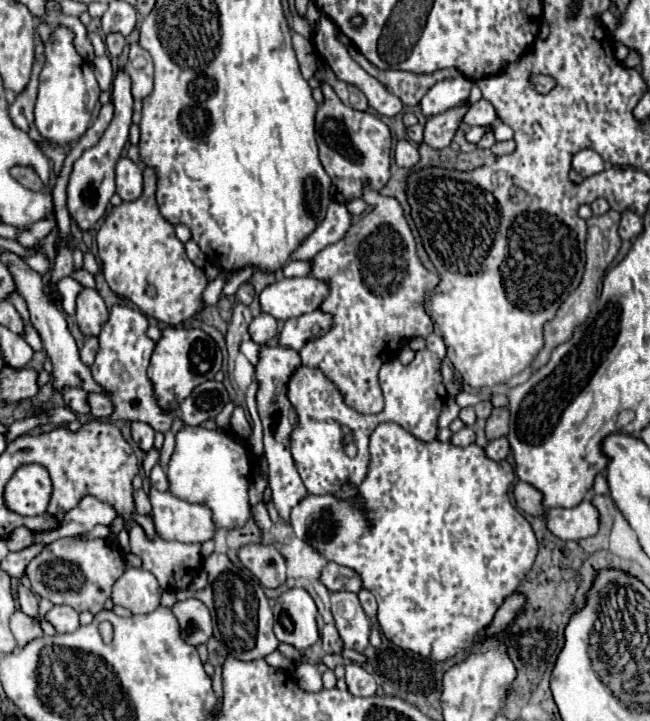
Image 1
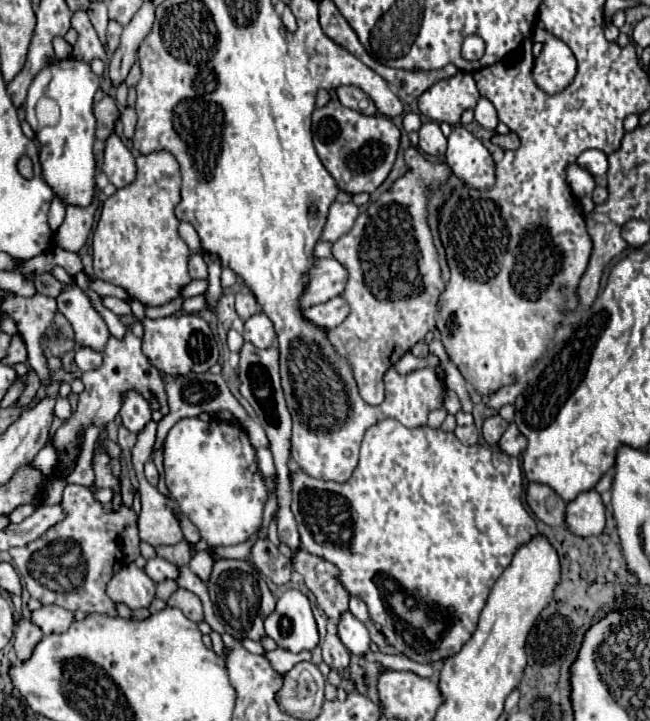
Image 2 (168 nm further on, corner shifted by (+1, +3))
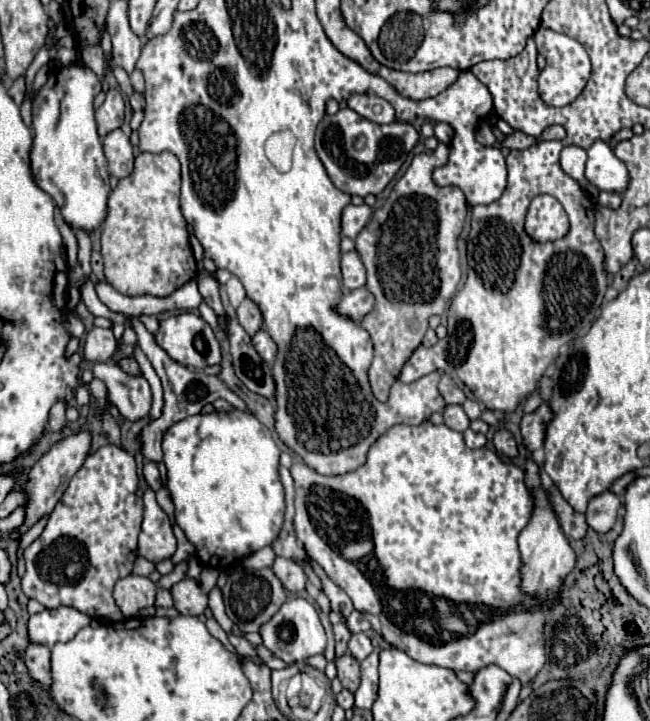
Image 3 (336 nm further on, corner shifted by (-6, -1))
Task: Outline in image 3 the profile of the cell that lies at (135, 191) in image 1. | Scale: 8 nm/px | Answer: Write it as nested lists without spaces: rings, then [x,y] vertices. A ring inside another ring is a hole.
[[[116,129],[114,133],[108,133],[102,143],[104,155],[108,159],[108,173],[116,179],[128,177],[134,171],[134,153],[130,139],[122,133],[122,129]]]

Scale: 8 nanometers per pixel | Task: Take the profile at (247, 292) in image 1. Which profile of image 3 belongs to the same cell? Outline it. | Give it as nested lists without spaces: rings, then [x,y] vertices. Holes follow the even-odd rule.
[[[244,299],[242,305],[236,309],[238,313],[238,323],[250,333],[254,335],[260,327],[262,327],[262,313],[258,309],[258,305],[252,299]]]

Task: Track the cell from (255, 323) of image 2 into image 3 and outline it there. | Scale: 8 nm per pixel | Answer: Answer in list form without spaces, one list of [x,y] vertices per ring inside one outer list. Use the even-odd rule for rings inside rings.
[[[260,329],[260,331],[256,331],[256,335],[252,337],[252,341],[254,341],[254,347],[258,349],[258,353],[260,353],[260,357],[264,359],[264,361],[274,361],[274,357],[276,357],[276,343],[272,341],[272,337],[268,335],[268,331],[264,331],[264,329]]]

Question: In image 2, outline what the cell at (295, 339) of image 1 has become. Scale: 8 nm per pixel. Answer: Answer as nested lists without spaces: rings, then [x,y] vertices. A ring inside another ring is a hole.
[[[339,295],[339,297],[333,297],[331,301],[327,303],[321,303],[321,305],[313,305],[309,309],[303,311],[305,317],[309,321],[313,321],[315,325],[319,327],[325,327],[325,329],[333,329],[337,327],[339,323],[343,323],[343,319],[349,315],[349,305],[347,301]]]

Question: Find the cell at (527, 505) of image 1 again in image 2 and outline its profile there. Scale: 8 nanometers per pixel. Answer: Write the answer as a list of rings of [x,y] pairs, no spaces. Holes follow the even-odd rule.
[[[531,483],[527,489],[527,503],[541,521],[547,521],[547,525],[565,523],[565,501],[549,485]]]

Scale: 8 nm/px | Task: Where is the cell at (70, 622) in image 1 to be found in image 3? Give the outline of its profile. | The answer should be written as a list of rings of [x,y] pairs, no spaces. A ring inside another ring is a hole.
[[[70,607],[44,609],[28,621],[28,635],[32,643],[42,643],[52,647],[58,641],[70,641],[82,627],[90,623],[90,617],[78,613]]]

